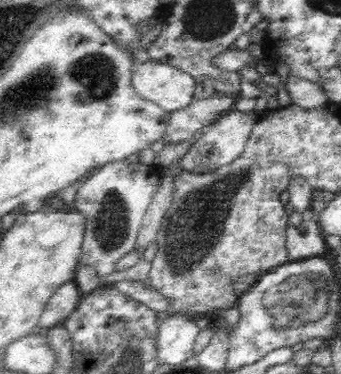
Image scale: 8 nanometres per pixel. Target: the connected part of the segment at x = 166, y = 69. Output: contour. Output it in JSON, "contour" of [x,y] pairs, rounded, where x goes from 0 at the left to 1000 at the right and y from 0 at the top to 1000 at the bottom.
{"contour":[[[440,155],[387,193],[387,227],[411,259],[443,265],[490,294],[543,283],[563,267],[566,211],[551,193],[484,163]]]}

